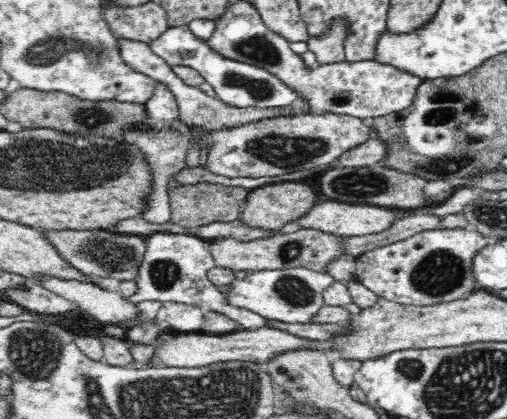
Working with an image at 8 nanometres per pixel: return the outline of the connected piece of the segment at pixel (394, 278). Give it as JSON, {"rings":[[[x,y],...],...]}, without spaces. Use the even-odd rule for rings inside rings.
{"rings":[[[439,227],[434,230],[421,231],[407,239],[359,254],[355,257],[356,267],[353,280],[373,291],[378,298],[405,306],[428,307],[468,299],[474,292],[482,290],[474,275],[473,259],[490,242],[490,239],[474,228],[445,229]]]}

